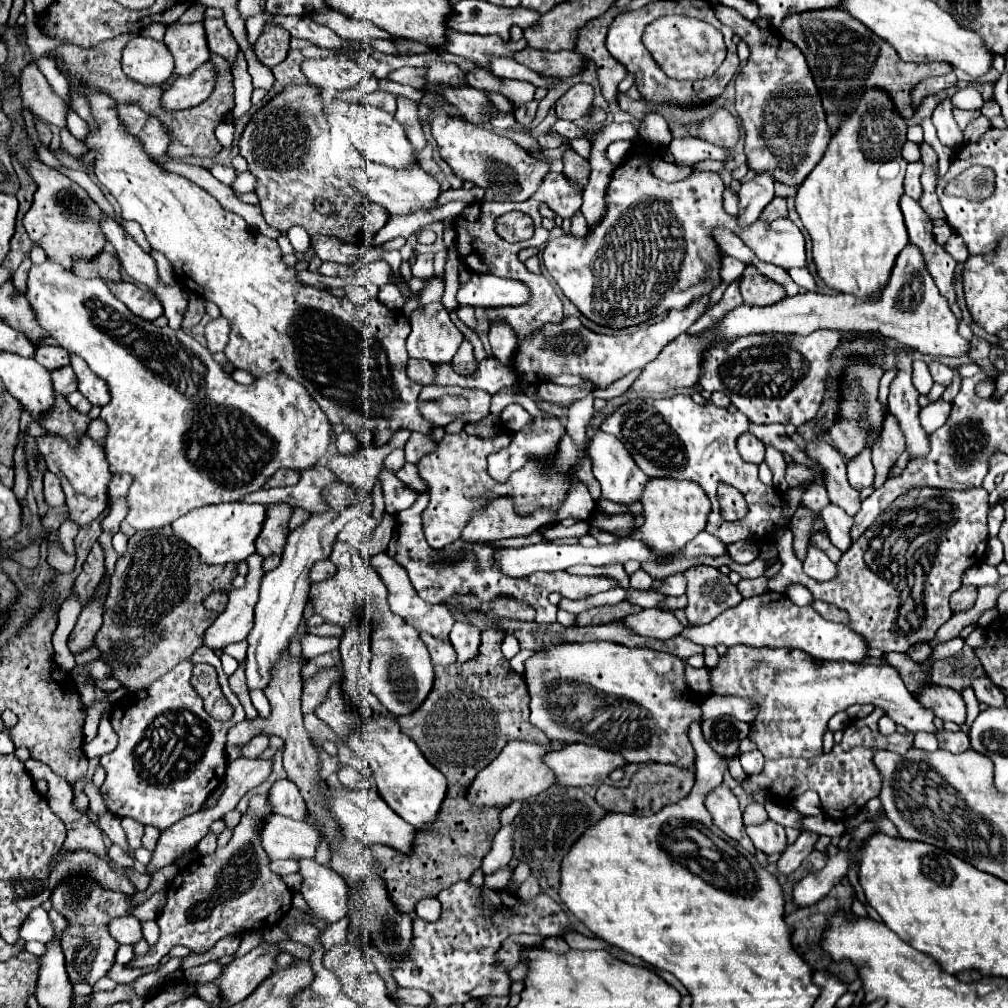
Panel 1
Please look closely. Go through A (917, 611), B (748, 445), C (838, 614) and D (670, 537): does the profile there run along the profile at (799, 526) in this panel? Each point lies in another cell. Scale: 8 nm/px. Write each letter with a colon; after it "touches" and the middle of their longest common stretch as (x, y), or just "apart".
A: touches (791, 547)
B: apart
C: apart
D: apart

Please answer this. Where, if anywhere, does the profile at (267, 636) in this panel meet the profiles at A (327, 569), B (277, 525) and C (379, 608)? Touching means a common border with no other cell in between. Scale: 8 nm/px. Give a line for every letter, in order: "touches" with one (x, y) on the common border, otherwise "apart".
A: touches (312, 567)
B: touches (285, 543)
C: touches (308, 592)

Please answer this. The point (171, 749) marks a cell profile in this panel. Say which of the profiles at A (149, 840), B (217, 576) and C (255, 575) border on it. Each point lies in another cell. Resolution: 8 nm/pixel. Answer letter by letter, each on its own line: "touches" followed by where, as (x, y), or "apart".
A: touches (153, 826)
B: touches (166, 671)
C: touches (208, 649)

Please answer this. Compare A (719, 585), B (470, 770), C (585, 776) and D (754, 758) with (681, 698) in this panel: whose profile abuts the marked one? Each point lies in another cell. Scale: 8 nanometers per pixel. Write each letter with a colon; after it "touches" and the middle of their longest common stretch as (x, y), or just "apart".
A: apart
B: touches (529, 710)
C: touches (601, 747)
D: apart

